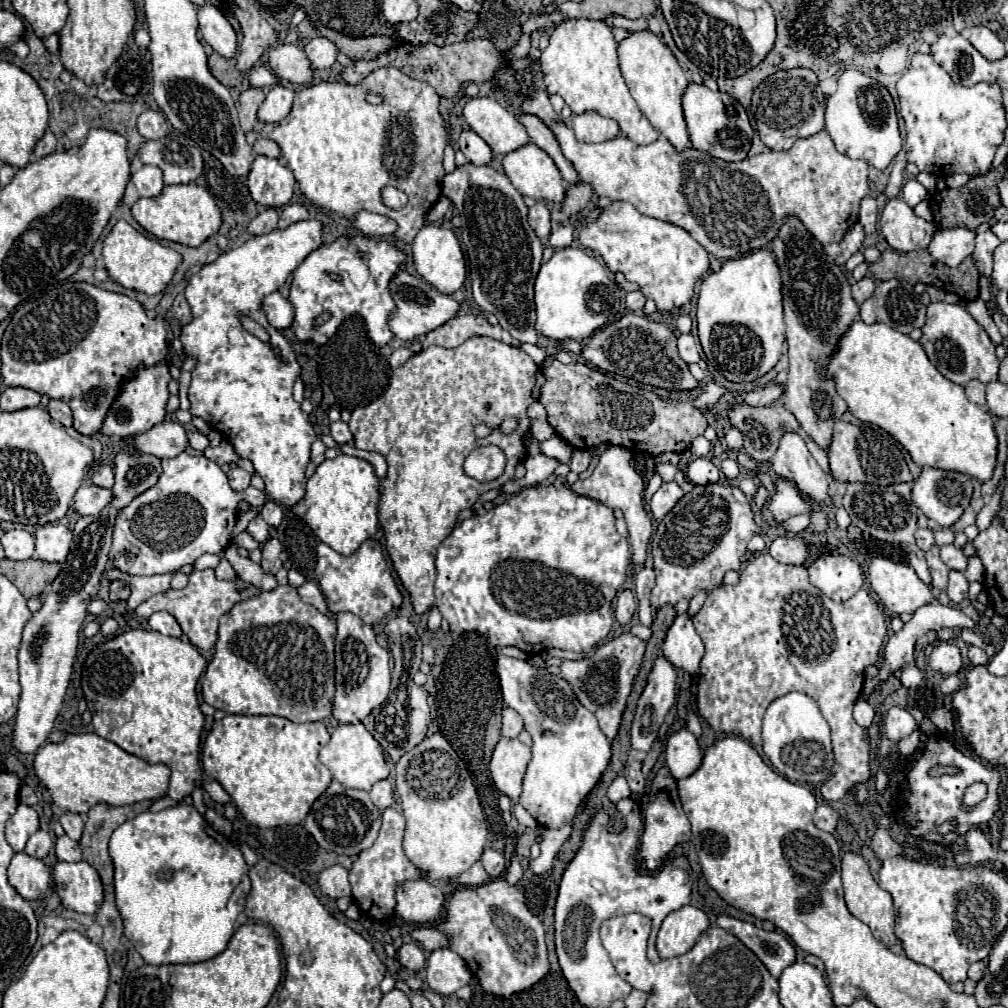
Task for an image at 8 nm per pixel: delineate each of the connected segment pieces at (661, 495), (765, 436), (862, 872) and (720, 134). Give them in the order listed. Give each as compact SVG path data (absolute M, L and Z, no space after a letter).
M676 481L662 483L660 489L654 493L649 503L650 512L656 521L660 521L666 513L672 511L672 507L682 499L684 491Z
M734 403L728 405L726 417L730 425L740 429L744 435L744 451L756 461L770 461L776 453L780 433L784 429L798 429L798 421L780 403L766 407Z
M844 853L842 855L842 883L844 883L844 901L848 911L866 923L874 937L880 939L886 947L896 943L894 937L894 907L892 907L892 897L888 891L880 889L878 883L872 879L868 863L858 855L858 853Z
M690 83L682 95L682 109L684 109L688 133L690 133L690 143L694 149L706 151L712 157L722 161L742 161L748 155L754 129L748 121L746 109L740 105L738 99L726 93L722 95L722 93L710 91L706 85Z

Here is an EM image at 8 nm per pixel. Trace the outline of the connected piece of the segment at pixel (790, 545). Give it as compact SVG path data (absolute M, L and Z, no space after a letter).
M778 537L771 544L770 555L780 563L802 565L808 557L806 541L802 537Z

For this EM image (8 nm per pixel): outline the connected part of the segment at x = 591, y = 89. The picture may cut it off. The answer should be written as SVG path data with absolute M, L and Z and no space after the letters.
M568 19L560 23L550 35L548 47L540 53L538 63L548 93L558 93L572 113L596 111L604 117L612 117L622 127L622 133L638 145L648 145L658 139L660 133L642 115L620 75L616 39L604 21Z

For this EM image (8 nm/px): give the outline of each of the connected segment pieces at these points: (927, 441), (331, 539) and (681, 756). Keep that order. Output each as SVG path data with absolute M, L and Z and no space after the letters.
M854 321L840 337L836 351L824 365L824 371L820 371L820 379L832 379L850 413L864 423L872 423L888 431L910 453L916 465L960 471L970 477L978 477L980 481L988 481L992 477L998 441L988 411L970 403L964 387L946 379L930 363L922 345L908 335L890 329L886 323L866 325L864 321Z
M340 453L336 459L326 459L318 465L316 473L308 479L306 485L306 523L314 535L330 545L340 555L352 555L360 545L378 531L378 477L374 467L358 457Z
M680 729L678 733L672 733L666 743L666 767L670 769L674 779L684 779L690 773L694 773L702 761L700 747L696 737Z

